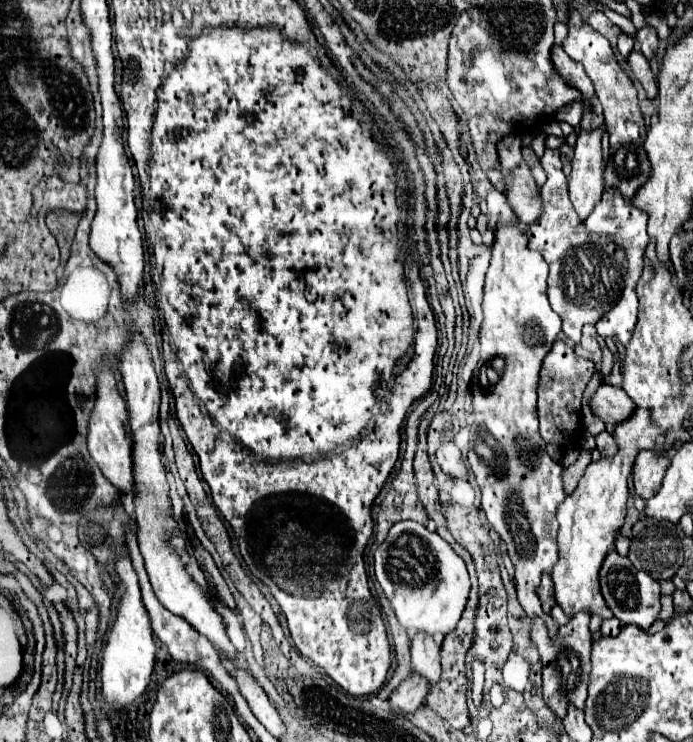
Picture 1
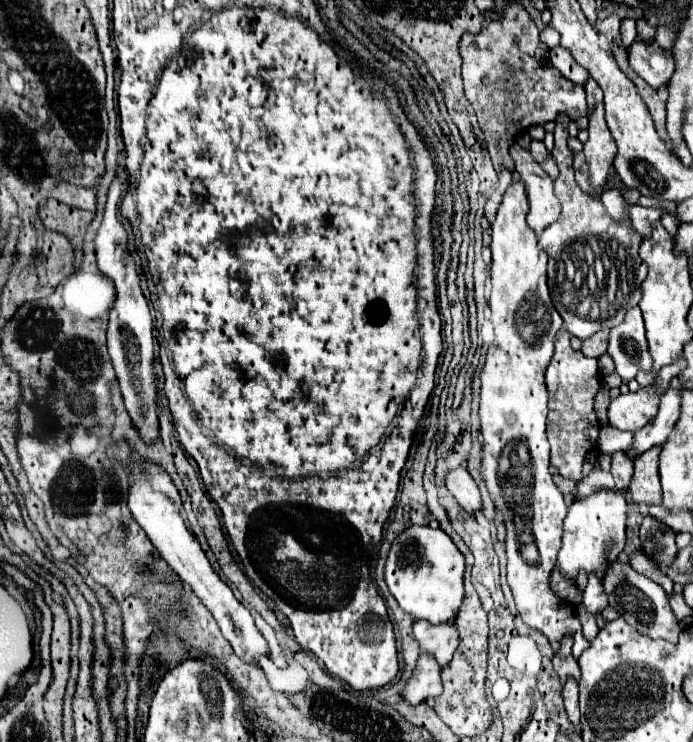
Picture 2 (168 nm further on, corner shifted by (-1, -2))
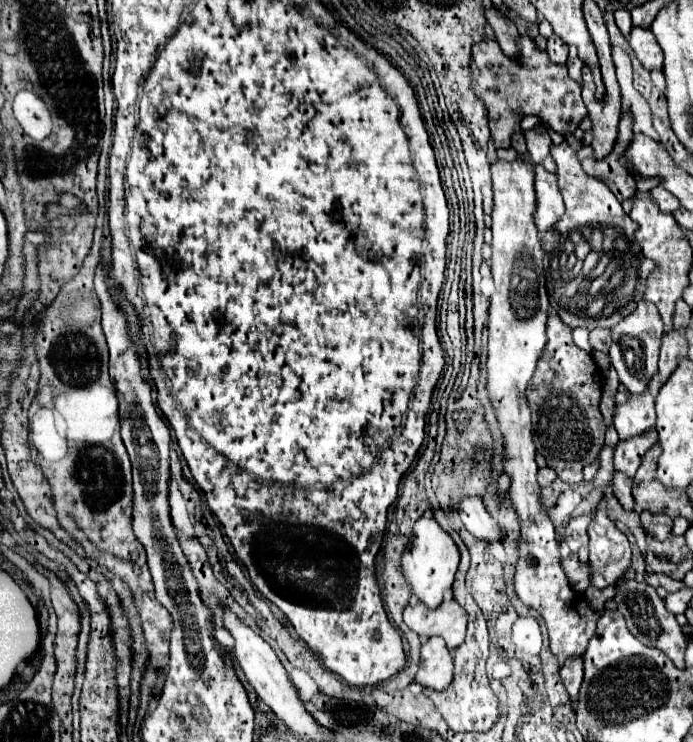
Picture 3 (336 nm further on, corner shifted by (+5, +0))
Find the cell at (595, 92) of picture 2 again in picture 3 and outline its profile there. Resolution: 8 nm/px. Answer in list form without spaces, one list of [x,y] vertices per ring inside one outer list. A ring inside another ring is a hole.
[[[571,47],[571,49],[569,49],[569,59],[567,59],[567,67],[569,67],[569,75],[571,75],[573,79],[577,79],[577,81],[581,83],[581,67],[583,67],[583,61],[579,59],[579,55],[577,55],[575,47]]]

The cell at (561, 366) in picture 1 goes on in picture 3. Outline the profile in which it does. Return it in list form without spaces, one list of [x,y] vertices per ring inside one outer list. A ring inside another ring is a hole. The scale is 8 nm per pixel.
[[[549,311],[547,317],[547,345],[541,351],[541,357],[537,361],[537,369],[527,385],[524,394],[529,407],[531,407],[531,421],[533,421],[533,443],[537,447],[537,453],[541,453],[547,459],[547,467],[557,473],[557,477],[565,483],[581,483],[583,481],[583,467],[597,461],[603,443],[605,443],[605,421],[599,411],[601,401],[601,385],[603,375],[601,369],[595,365],[593,357],[579,349],[573,343],[571,327],[567,327],[557,313]]]

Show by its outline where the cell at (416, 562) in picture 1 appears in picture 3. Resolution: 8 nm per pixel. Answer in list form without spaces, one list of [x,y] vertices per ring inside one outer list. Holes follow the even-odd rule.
[[[421,517],[413,529],[409,549],[403,553],[403,573],[413,589],[413,595],[427,607],[437,607],[443,601],[443,591],[453,583],[459,567],[459,549],[449,533],[445,533],[435,519]]]

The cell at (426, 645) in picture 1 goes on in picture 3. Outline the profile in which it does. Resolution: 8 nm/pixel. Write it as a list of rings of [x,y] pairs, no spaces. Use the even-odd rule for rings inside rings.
[[[455,599],[443,601],[437,609],[429,609],[421,601],[407,605],[403,611],[403,621],[421,639],[433,635],[443,637],[449,649],[459,647],[467,631],[467,611]]]

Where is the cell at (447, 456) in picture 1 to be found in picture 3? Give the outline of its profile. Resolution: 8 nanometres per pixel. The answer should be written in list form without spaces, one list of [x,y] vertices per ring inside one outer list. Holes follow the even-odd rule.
[[[469,497],[459,505],[459,515],[463,525],[471,535],[477,539],[491,543],[491,541],[503,541],[503,529],[499,523],[487,513],[483,501],[479,497]]]

